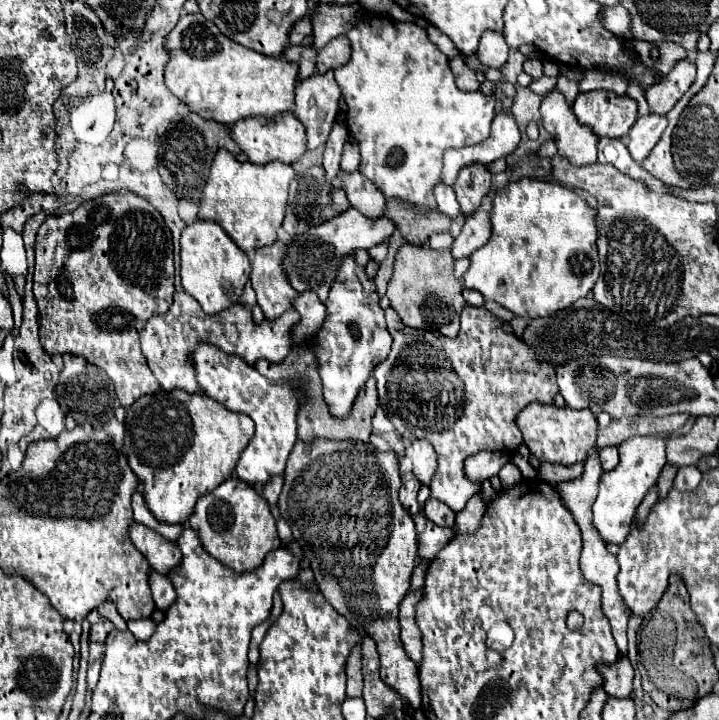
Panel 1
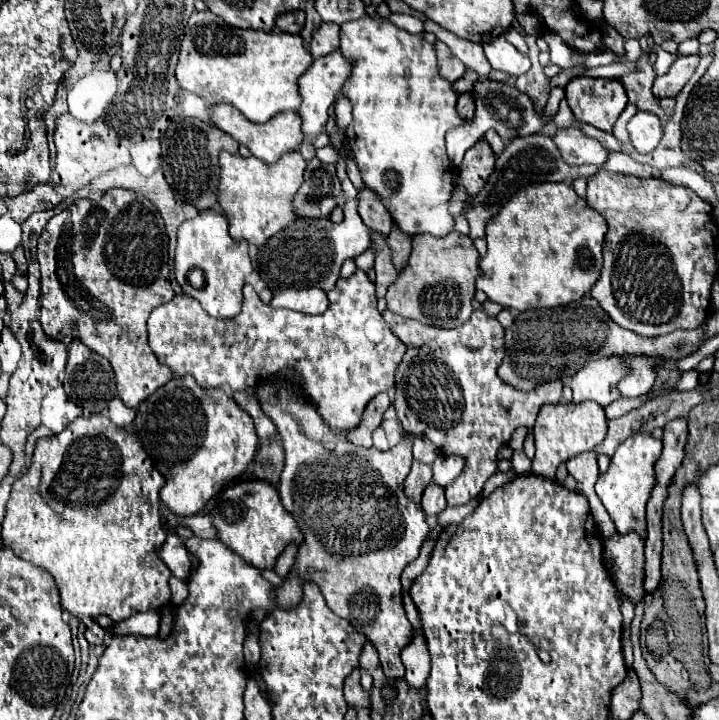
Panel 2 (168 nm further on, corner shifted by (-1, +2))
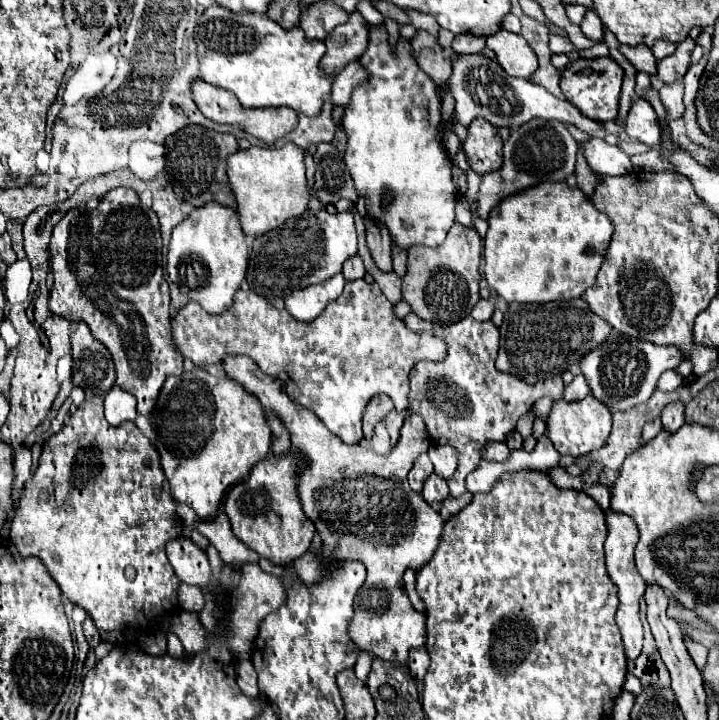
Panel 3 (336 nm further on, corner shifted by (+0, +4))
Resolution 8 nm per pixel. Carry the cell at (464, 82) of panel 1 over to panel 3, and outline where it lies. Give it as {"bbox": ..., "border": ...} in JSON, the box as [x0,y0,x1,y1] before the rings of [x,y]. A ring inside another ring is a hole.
{"bbox":[411,30,453,86],"border":[[[419,30],[417,36],[411,40],[411,44],[419,68],[427,72],[435,80],[435,84],[445,86],[453,72],[453,62],[437,44],[437,38],[425,30]]]}

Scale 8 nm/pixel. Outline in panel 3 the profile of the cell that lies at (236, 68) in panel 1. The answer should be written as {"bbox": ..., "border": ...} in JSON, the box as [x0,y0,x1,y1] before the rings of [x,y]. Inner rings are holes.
{"bbox":[195,6,333,116],"border":[[[211,6],[207,8],[195,26],[195,44],[199,58],[199,78],[207,84],[219,86],[223,90],[233,92],[245,108],[279,108],[289,106],[295,112],[315,116],[323,104],[323,98],[331,92],[333,78],[323,76],[319,70],[319,62],[325,54],[323,42],[307,42],[301,28],[285,30],[263,14],[233,14],[227,8]]]}

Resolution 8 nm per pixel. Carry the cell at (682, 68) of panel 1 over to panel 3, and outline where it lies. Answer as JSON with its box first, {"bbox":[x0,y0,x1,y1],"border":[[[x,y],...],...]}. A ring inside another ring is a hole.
{"bbox":[657,38,695,84],"border":[[[691,38],[683,40],[675,54],[663,58],[657,62],[657,78],[663,82],[663,84],[671,84],[675,80],[681,80],[685,76],[685,72],[689,70],[689,64],[691,64],[691,52],[695,48],[695,42]]]}

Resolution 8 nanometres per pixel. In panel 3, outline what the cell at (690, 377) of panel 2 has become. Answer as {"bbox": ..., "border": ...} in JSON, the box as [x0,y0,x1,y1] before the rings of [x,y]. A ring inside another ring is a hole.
{"bbox":[657,370,685,391],"border":[[[675,370],[665,371],[659,378],[657,388],[661,391],[673,391],[685,383],[684,377],[680,376]]]}

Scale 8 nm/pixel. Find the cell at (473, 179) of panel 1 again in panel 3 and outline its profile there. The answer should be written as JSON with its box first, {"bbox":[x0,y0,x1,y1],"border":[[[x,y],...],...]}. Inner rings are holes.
{"bbox":[463,120,503,174],"border":[[[473,120],[467,128],[467,140],[463,144],[469,168],[477,174],[487,174],[503,164],[503,142],[497,128],[487,120]]]}

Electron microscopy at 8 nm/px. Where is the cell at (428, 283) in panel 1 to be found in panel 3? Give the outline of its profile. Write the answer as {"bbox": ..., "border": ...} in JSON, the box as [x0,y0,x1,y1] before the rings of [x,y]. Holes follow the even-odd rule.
{"bbox":[401,224,481,324],"border":[[[453,224],[445,242],[437,248],[411,246],[407,274],[403,278],[401,294],[411,310],[433,324],[453,324],[471,314],[471,308],[479,300],[479,262],[481,262],[481,238],[475,228]]]}

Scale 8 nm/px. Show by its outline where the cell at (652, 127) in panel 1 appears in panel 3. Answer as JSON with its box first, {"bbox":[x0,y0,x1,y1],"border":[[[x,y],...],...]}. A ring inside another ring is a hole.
{"bbox":[625,100,661,146],"border":[[[635,100],[631,104],[631,110],[629,110],[629,116],[625,120],[625,132],[647,144],[647,146],[657,146],[659,144],[659,138],[661,138],[661,128],[659,128],[659,122],[657,122],[657,114],[655,110],[651,108],[649,102],[645,100]]]}

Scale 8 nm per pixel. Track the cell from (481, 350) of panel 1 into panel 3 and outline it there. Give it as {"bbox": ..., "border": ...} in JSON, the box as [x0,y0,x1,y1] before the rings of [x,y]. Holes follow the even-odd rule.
{"bbox":[405,314,563,498],"border":[[[409,314],[405,326],[411,332],[429,332],[447,342],[449,354],[441,362],[417,362],[409,374],[409,412],[419,414],[425,420],[429,438],[435,444],[451,444],[459,450],[459,470],[449,480],[449,492],[453,498],[459,498],[467,492],[465,478],[471,474],[483,460],[483,446],[487,442],[505,440],[511,430],[515,430],[517,420],[527,414],[533,404],[549,396],[551,400],[563,398],[563,380],[549,378],[537,382],[535,386],[525,384],[523,380],[503,374],[495,368],[495,358],[499,350],[499,330],[487,322],[477,322],[473,316],[467,316],[451,326],[437,326],[425,322],[415,314]]]}

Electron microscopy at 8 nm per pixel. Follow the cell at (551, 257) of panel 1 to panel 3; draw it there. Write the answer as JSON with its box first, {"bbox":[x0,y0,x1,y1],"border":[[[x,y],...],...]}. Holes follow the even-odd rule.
{"bbox":[483,182,613,304],"border":[[[567,182],[537,184],[535,188],[527,188],[527,190],[519,192],[519,194],[515,194],[515,196],[507,196],[507,200],[503,200],[499,206],[493,208],[493,212],[489,216],[489,230],[487,230],[487,236],[485,236],[485,268],[483,268],[485,280],[487,280],[489,288],[495,290],[499,296],[503,296],[509,304],[511,302],[517,302],[517,304],[529,304],[529,302],[543,304],[543,302],[553,302],[553,300],[579,298],[595,282],[595,276],[597,276],[597,272],[601,268],[601,262],[603,262],[603,256],[605,256],[605,250],[607,250],[611,234],[613,234],[611,220],[603,212],[595,210],[591,200],[587,196],[583,196],[583,192],[577,186],[569,186]]]}

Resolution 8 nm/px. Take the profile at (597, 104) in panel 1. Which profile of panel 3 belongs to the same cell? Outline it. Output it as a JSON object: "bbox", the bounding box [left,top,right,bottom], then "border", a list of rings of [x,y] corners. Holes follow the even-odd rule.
{"bbox":[561,58,623,122],"border":[[[595,58],[595,60],[575,60],[561,72],[561,90],[565,98],[581,110],[583,116],[599,122],[615,120],[619,110],[619,96],[621,96],[621,82],[623,82],[623,68],[611,58]]]}

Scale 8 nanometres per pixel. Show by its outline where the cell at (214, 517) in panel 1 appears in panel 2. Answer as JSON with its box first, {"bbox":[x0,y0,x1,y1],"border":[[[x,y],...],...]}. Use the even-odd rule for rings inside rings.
{"bbox":[212,480,304,570],"border":[[[248,480],[228,486],[216,496],[212,516],[218,540],[260,570],[274,568],[284,548],[288,544],[302,544],[304,538],[296,520],[288,514],[288,510],[284,510],[276,486],[264,480]]]}

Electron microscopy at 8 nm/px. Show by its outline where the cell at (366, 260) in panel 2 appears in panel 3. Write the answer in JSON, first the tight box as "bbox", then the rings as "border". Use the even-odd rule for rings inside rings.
{"bbox":[343,254,365,280],"border":[[[359,254],[351,256],[343,264],[343,276],[345,276],[345,280],[357,280],[357,278],[363,278],[365,276],[365,266],[363,266],[363,260],[361,260]]]}

